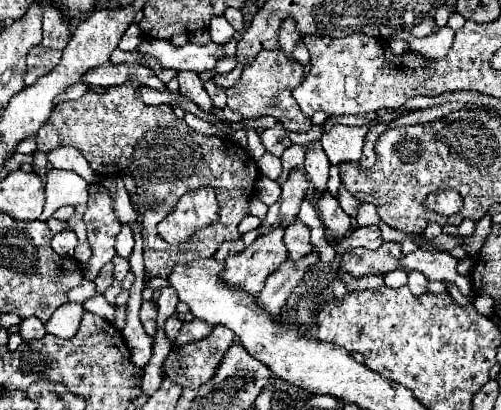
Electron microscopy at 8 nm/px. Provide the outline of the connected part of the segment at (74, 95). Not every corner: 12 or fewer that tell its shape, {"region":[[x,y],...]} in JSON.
{"region":[[76,82],[54,100],[54,105],[63,101],[78,100],[86,94],[86,84]]}

